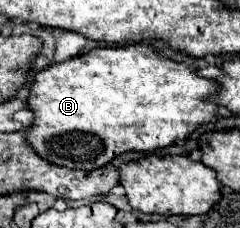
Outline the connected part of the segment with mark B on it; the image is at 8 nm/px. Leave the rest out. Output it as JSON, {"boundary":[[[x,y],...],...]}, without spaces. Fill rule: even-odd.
{"boundary":[[[148,46],[94,48],[66,62],[50,64],[34,76],[28,96],[28,108],[34,114],[34,122],[26,130],[26,142],[30,142],[40,158],[56,166],[94,170],[130,150],[154,152],[156,148],[186,140],[200,124],[216,120],[218,106],[210,102],[216,88],[214,80],[196,76],[186,64],[162,58]]]}

